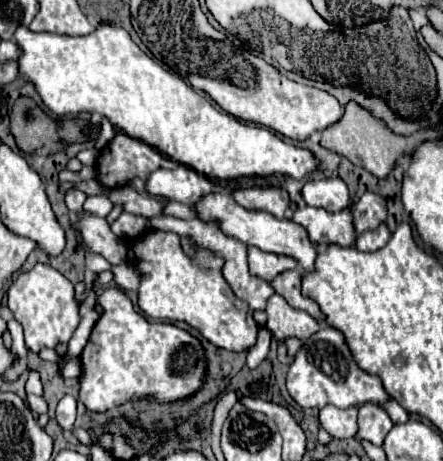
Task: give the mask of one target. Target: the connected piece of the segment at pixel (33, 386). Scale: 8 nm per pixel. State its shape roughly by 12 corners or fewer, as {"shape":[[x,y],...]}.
{"shape":[[30,371],[25,385],[27,394],[43,395],[37,371]]}

